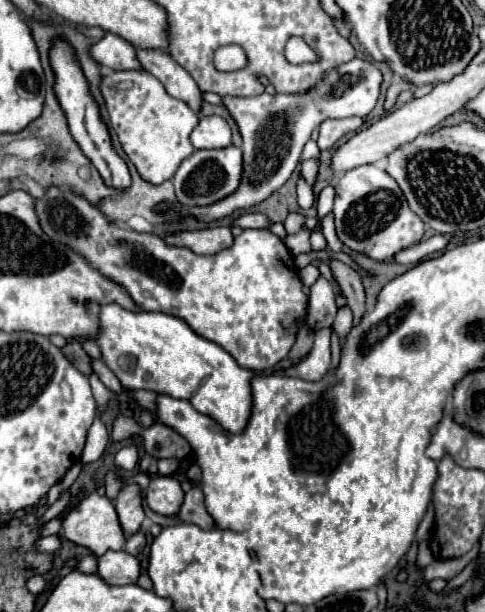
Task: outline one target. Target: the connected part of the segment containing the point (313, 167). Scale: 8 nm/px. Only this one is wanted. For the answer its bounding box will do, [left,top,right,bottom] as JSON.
[301,157,321,187]

